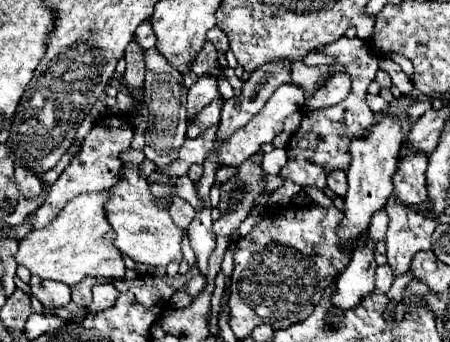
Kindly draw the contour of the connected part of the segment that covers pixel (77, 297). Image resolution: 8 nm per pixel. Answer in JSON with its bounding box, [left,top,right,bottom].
[72,278,96,306]

